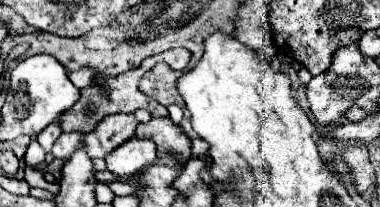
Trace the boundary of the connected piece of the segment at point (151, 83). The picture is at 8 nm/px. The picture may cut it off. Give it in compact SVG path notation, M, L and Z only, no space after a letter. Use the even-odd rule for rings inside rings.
M158 63L152 71L142 77L142 91L152 99L160 101L162 105L176 104L183 107L184 100L176 89L176 81L180 75L180 71L172 71L168 65Z

